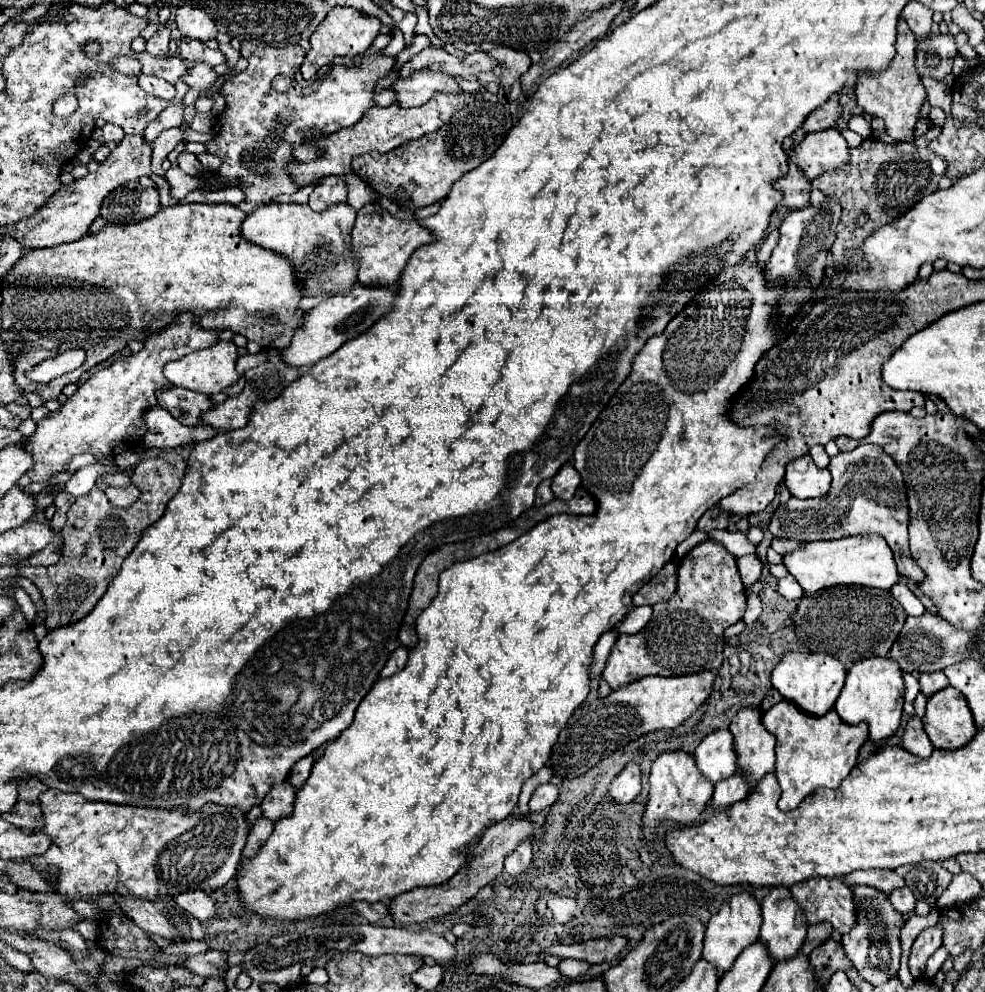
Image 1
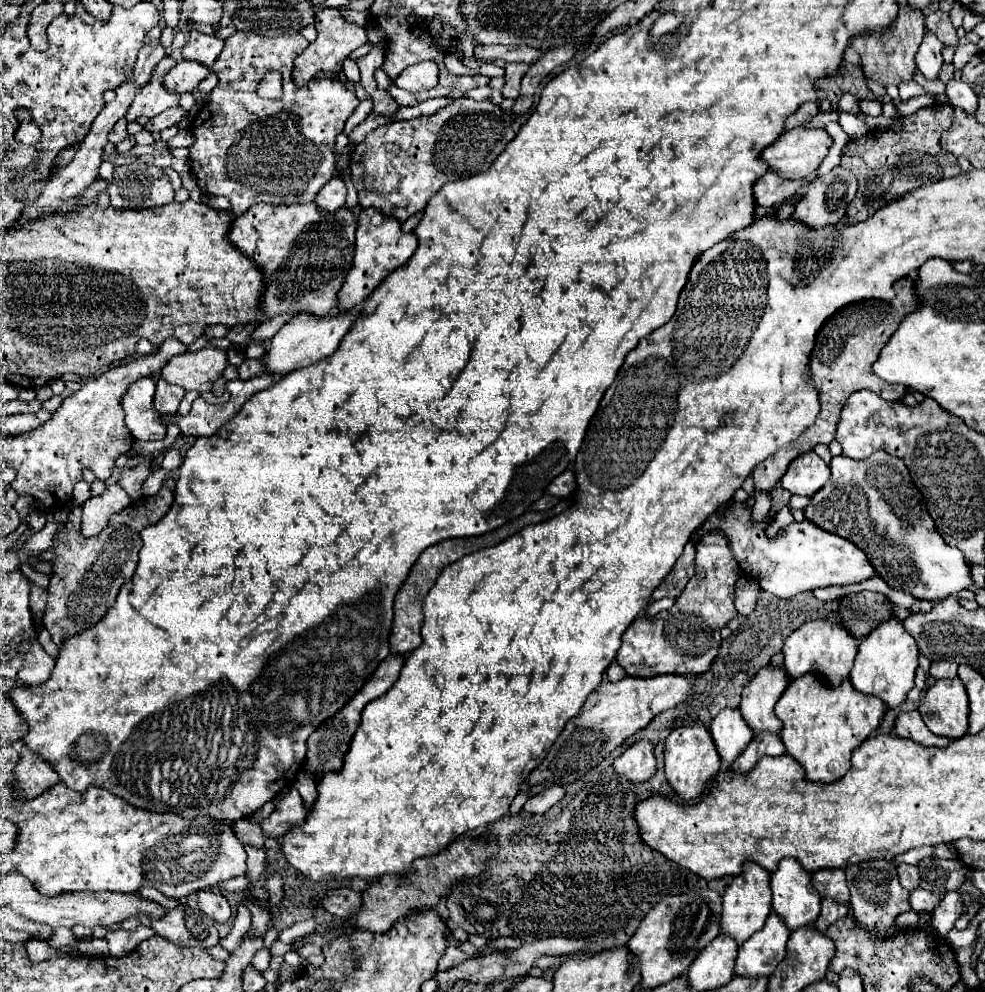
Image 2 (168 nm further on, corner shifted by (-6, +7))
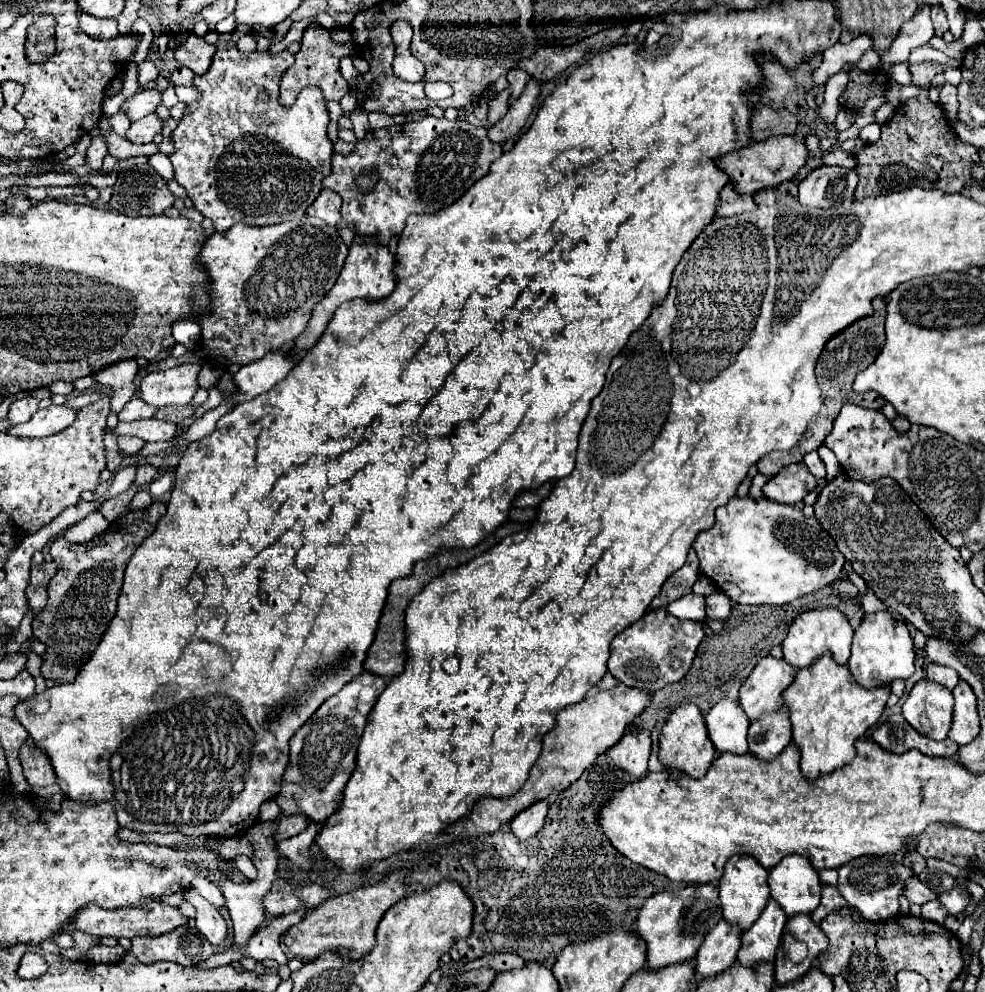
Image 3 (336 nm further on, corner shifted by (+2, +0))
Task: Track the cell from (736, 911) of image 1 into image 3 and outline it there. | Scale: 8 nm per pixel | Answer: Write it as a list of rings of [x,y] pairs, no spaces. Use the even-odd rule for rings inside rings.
[[[736,854],[726,862],[724,876],[720,878],[720,900],[722,900],[722,910],[724,918],[742,930],[750,928],[754,920],[762,914],[770,900],[770,888],[768,888],[768,870],[756,862],[754,856],[748,854]]]

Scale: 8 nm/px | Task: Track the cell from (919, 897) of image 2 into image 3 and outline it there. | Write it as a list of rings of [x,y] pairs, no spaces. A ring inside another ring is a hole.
[[[926,902],[922,904],[922,918],[944,924],[944,920],[948,918],[948,910],[940,902]]]

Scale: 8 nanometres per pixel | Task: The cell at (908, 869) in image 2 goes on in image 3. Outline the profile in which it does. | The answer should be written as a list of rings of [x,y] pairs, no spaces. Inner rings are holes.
[[[908,878],[906,880],[904,894],[912,904],[924,904],[924,902],[930,902],[930,900],[938,900],[938,894],[928,890],[918,878]]]

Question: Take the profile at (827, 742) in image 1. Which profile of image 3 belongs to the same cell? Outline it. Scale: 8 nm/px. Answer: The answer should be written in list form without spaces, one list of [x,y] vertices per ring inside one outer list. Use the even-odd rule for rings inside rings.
[[[824,654],[808,668],[798,670],[794,684],[784,692],[784,702],[790,708],[792,742],[796,742],[802,752],[800,768],[804,776],[814,780],[850,762],[856,756],[854,742],[878,722],[888,696],[890,688],[880,688],[880,692],[860,688],[860,684],[852,680],[848,666],[836,664],[832,654]]]

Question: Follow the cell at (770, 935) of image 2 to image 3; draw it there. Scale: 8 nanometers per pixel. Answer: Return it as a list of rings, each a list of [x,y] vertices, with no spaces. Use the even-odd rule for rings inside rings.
[[[770,898],[760,918],[742,934],[742,946],[738,950],[738,962],[744,966],[754,966],[758,962],[772,962],[780,936],[788,916]]]

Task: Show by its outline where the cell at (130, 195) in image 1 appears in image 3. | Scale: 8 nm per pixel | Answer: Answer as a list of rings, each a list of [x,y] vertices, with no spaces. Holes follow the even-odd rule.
[[[148,164],[120,172],[110,198],[110,206],[126,216],[162,214],[172,204],[174,194],[168,190],[166,180]]]

